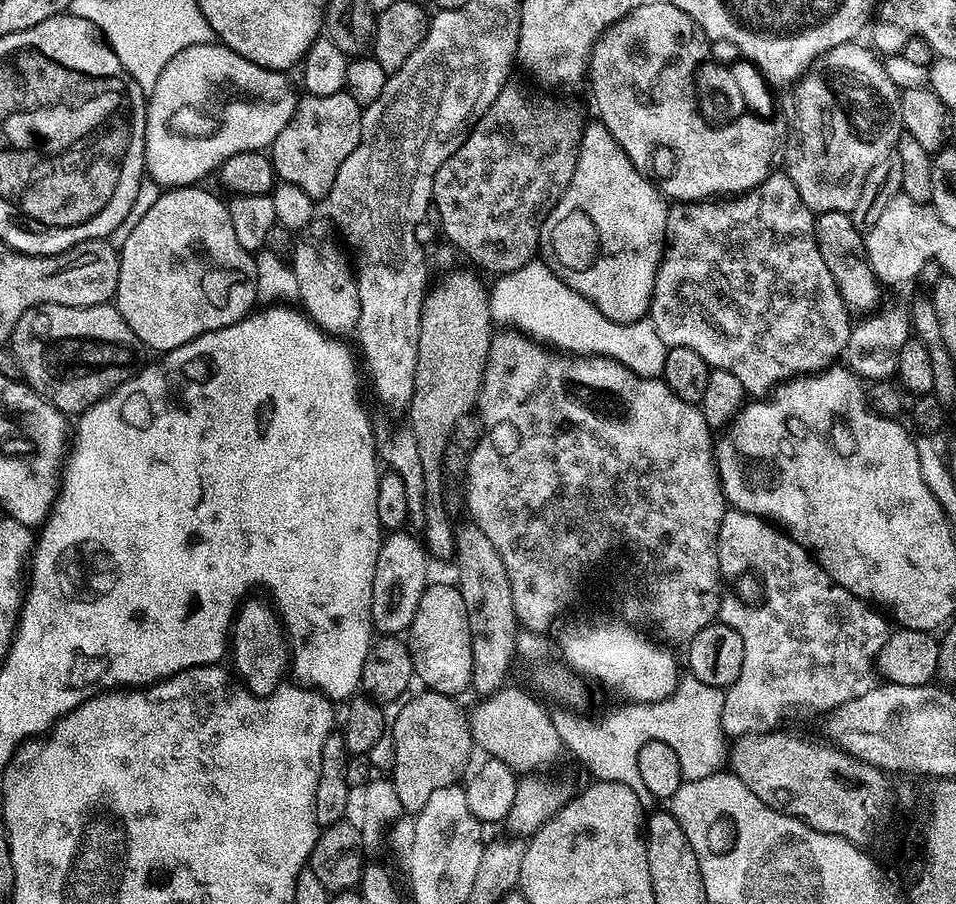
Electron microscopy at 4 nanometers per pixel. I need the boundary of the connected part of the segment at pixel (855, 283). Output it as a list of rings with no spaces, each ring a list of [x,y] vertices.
[[[819,213],[816,216],[816,241],[818,242],[818,251],[822,254],[822,262],[826,262],[826,270],[830,270],[830,274],[842,294],[844,303],[853,313],[869,313],[876,305],[881,303],[879,300],[882,285],[873,275],[872,268],[865,260],[864,236],[855,228],[849,213]]]

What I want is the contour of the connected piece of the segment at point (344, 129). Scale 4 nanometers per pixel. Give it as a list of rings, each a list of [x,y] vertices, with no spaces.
[[[347,90],[329,94],[326,97],[301,95],[296,105],[294,118],[284,127],[282,134],[274,138],[270,149],[275,179],[290,186],[298,186],[298,190],[306,190],[306,194],[314,198],[327,197],[328,192],[334,186],[334,178],[338,178],[338,170],[342,162],[346,162],[346,158],[350,158],[350,154],[354,154],[358,146],[361,115],[362,106],[354,102],[354,98],[350,98]]]

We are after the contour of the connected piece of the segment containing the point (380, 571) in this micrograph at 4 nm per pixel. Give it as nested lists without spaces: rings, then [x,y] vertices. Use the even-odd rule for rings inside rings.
[[[401,530],[385,535],[380,546],[378,562],[374,566],[372,626],[385,637],[399,637],[411,629],[414,614],[418,614],[418,602],[422,602],[422,594],[430,583],[430,556],[417,537],[416,540],[408,530]]]

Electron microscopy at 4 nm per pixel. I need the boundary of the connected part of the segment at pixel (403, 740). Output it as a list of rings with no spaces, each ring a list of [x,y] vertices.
[[[417,692],[390,725],[390,781],[405,813],[420,812],[435,792],[453,787],[459,781],[456,779],[469,771],[468,759],[474,753],[474,741],[469,713],[460,709],[460,702],[446,694]]]

